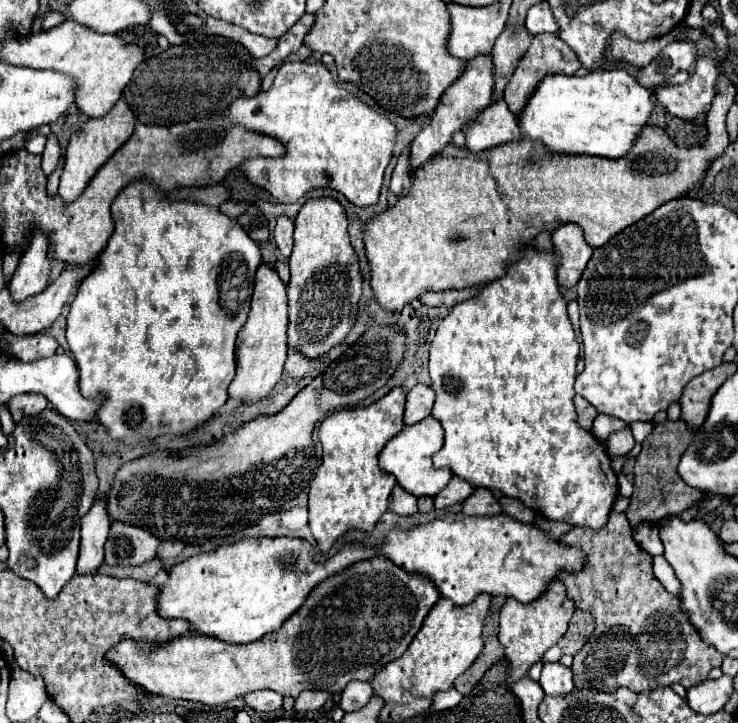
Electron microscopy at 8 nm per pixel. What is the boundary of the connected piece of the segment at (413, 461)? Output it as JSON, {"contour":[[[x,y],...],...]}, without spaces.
{"contour":[[[428,416],[422,422],[416,422],[412,426],[404,426],[400,434],[390,438],[390,442],[384,446],[384,450],[378,456],[378,464],[384,472],[392,474],[396,482],[414,496],[436,496],[452,478],[450,470],[436,470],[432,466],[432,454],[440,450],[440,432],[442,426],[436,418]]]}

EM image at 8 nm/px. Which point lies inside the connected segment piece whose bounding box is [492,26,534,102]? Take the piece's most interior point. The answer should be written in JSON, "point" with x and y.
{"point":[510,46]}

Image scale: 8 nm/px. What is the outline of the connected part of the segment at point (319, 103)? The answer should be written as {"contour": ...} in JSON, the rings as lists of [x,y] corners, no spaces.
{"contour":[[[284,62],[268,92],[260,92],[252,98],[240,98],[240,102],[234,102],[224,116],[234,124],[244,124],[250,130],[270,134],[286,144],[288,152],[282,158],[254,158],[240,166],[248,180],[266,188],[278,202],[296,202],[312,188],[332,188],[342,192],[358,208],[378,202],[382,174],[394,154],[396,126],[384,114],[374,112],[346,88],[338,86],[322,62]]]}

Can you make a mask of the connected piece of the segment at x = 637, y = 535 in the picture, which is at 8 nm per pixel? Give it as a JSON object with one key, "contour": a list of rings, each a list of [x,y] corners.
{"contour":[[[636,524],[636,526],[632,528],[632,536],[634,536],[634,540],[636,540],[640,546],[644,546],[644,550],[648,550],[652,556],[664,552],[662,542],[660,542],[660,536],[658,536],[658,526],[654,526],[654,524]]]}

